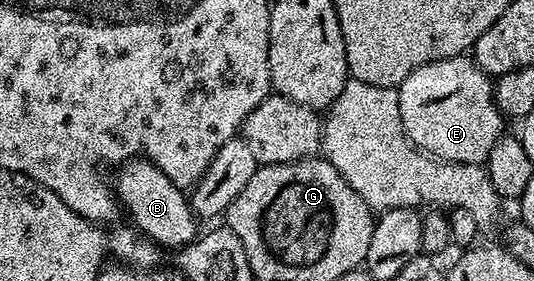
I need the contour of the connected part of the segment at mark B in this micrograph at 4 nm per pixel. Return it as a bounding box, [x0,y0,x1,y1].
[112,158,199,250]

